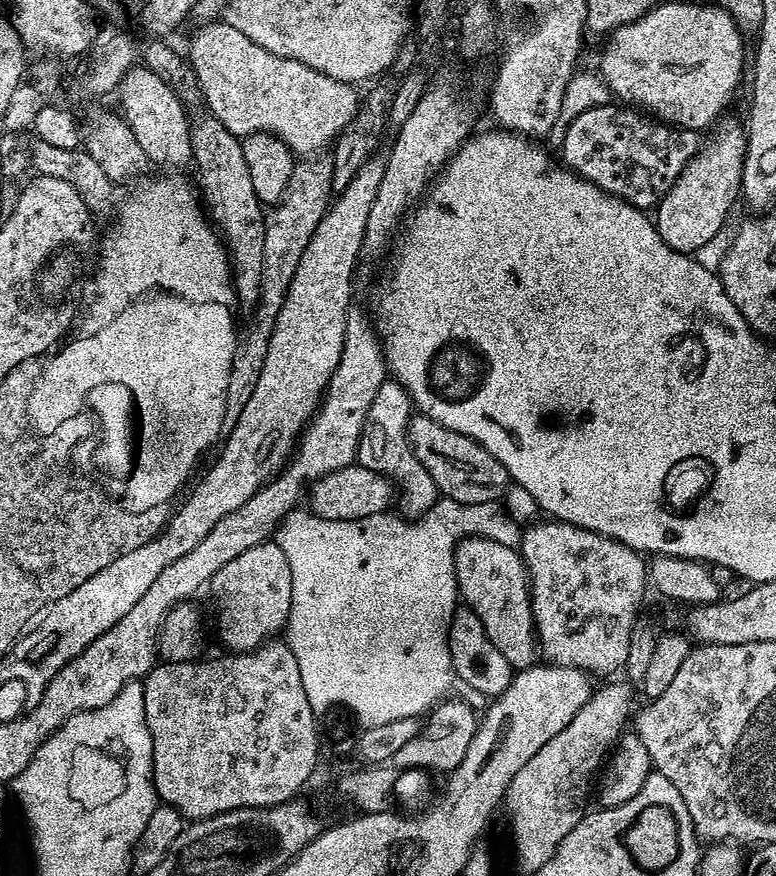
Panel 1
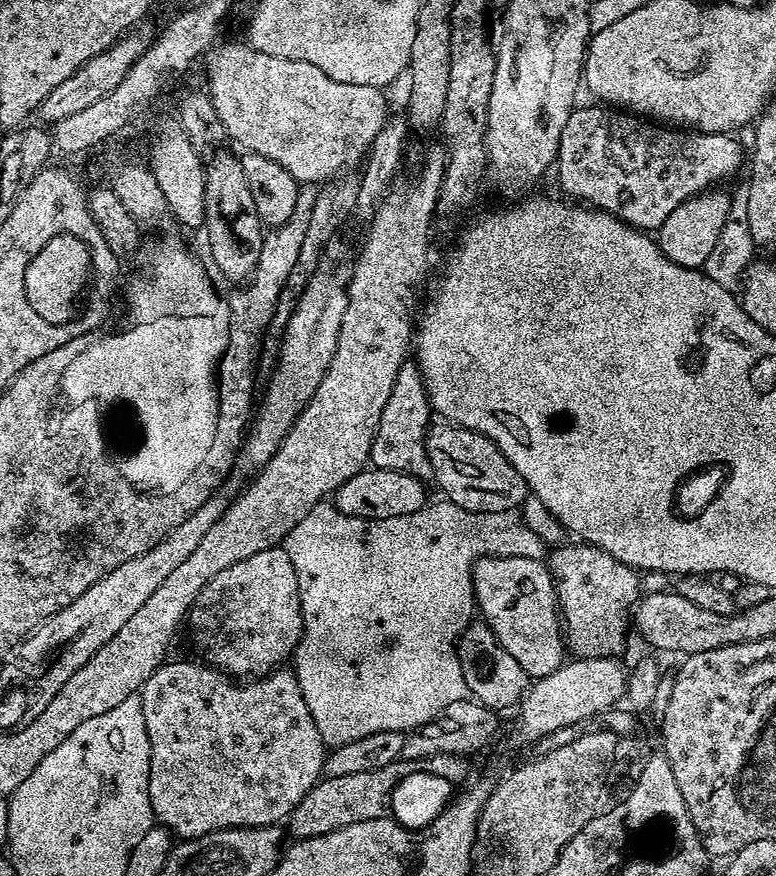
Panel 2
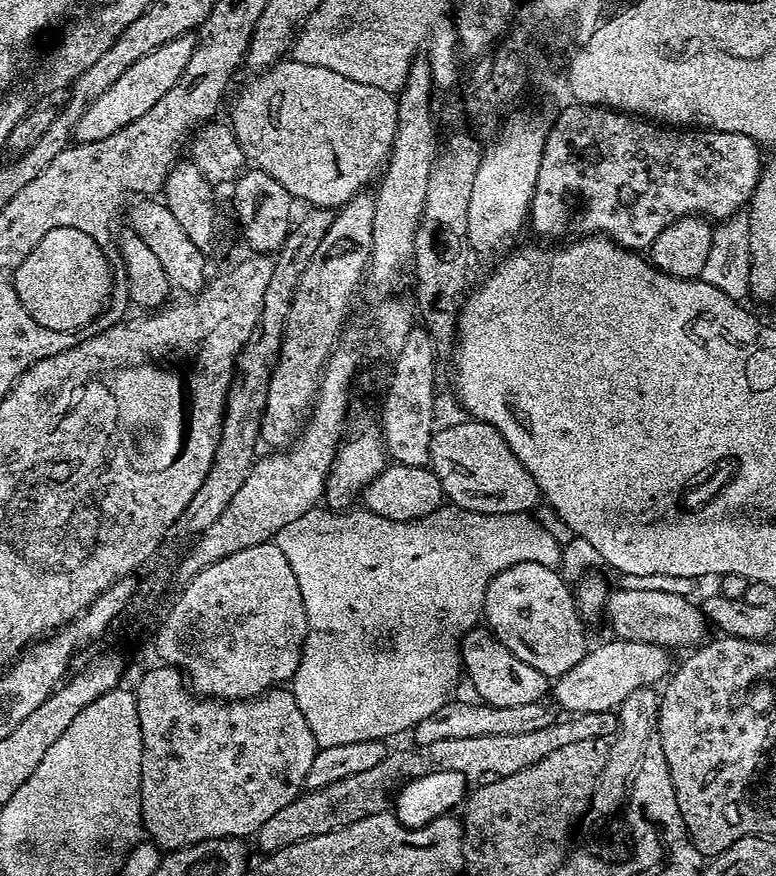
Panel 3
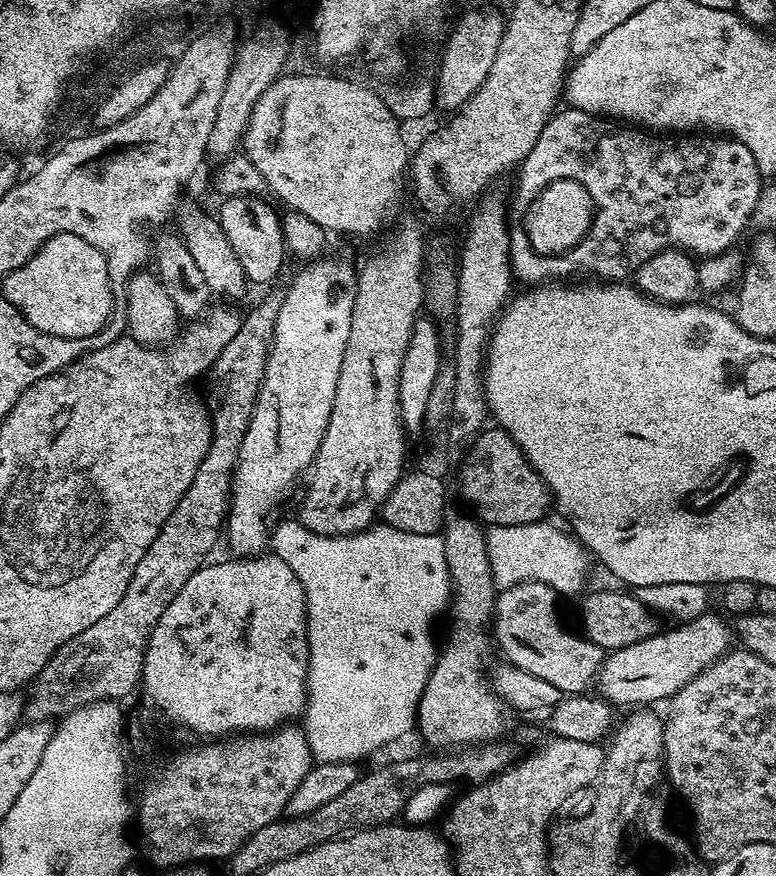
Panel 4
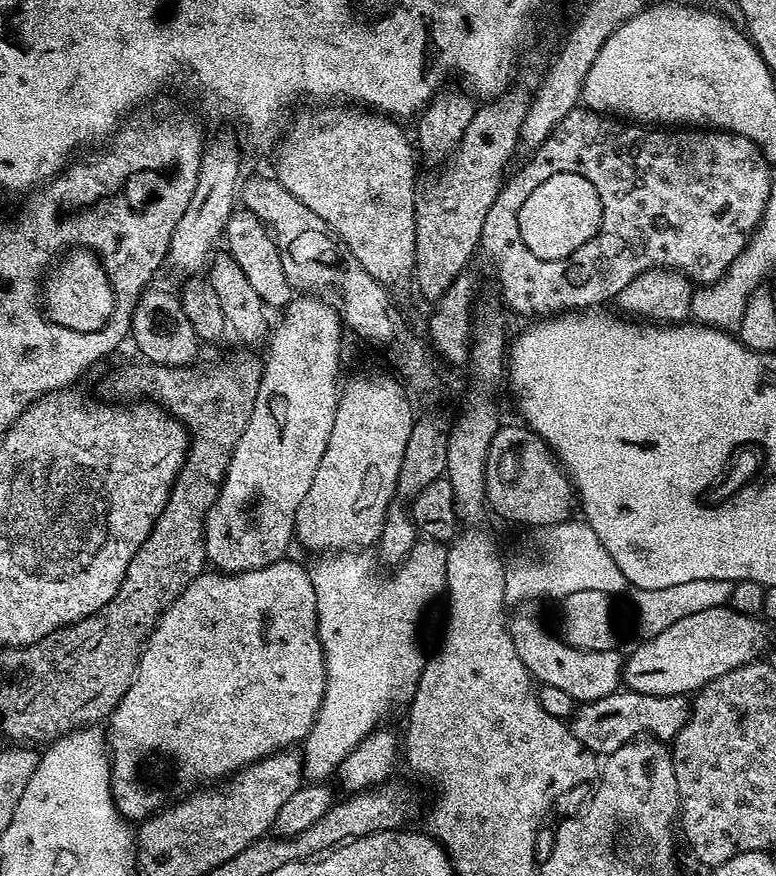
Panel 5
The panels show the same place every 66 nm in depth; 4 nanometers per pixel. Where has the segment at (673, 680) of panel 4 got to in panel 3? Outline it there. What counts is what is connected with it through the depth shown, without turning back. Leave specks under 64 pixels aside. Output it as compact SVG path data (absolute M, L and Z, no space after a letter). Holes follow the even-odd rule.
M608 638L605 644L593 647L571 670L559 676L554 684L554 696L556 692L557 702L568 714L619 709L621 702L630 698L634 690L659 685L659 680L669 675L668 656L665 649L653 644Z

